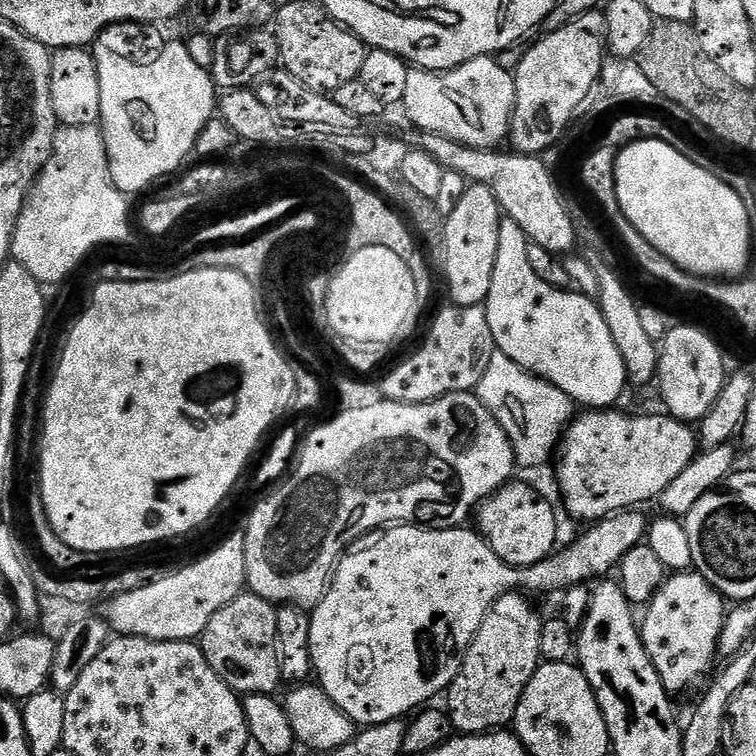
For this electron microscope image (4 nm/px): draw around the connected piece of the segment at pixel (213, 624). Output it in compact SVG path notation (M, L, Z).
M250 590L245 591L210 618L206 630L198 638L214 674L237 694L266 696L275 693L275 688L282 683L276 649L276 610L277 605L269 600L255 596Z

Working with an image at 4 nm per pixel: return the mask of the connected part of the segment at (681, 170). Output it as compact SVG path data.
M637 140L635 142L625 143L623 147L619 149L616 158L616 189L618 190L618 202L622 206L622 214L626 214L626 218L629 220L629 222L631 222L631 224L634 225L634 227L643 234L643 236L646 238L646 242L650 242L652 245L654 245L655 248L657 248L657 250L659 250L660 253L662 253L662 255L664 255L665 260L672 261L672 263L678 265L678 267L682 269L683 272L690 272L693 276L703 276L705 278L720 278L716 276L736 276L732 278L743 277L740 275L742 275L743 272L747 270L748 263L750 263L752 260L752 220L750 217L748 217L747 206L744 205L747 204L745 197L737 194L737 192L735 192L735 190L733 190L731 186L729 186L724 180L720 179L719 175L717 175L715 171L703 168L702 166L698 166L694 163L693 160L689 160L683 152L674 150L674 146L666 146L666 142L662 142L661 140Z

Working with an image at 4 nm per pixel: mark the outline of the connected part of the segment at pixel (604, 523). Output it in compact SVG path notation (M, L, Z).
M625 510L609 516L589 527L592 529L564 550L555 551L532 567L522 568L503 564L479 531L468 526L426 528L402 524L389 527L381 540L341 556L328 591L311 609L310 654L315 679L357 726L385 724L415 713L431 701L428 700L431 696L439 692L441 695L452 683L466 650L499 596L514 591L562 592L574 585L589 583L592 578L605 577L628 551L645 539L648 520L639 512Z

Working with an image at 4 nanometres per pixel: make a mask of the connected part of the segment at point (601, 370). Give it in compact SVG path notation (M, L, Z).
M507 218L501 219L500 233L498 234L498 258L494 258L494 274L490 278L490 294L483 305L486 310L486 318L490 318L490 334L494 334L496 347L499 351L506 353L518 366L531 372L532 375L540 377L541 380L549 380L554 386L558 386L558 390L565 392L577 405L584 404L580 406L588 410L611 409L615 405L612 403L623 394L624 388L626 389L628 375L626 374L626 366L622 362L622 354L618 354L618 346L614 346L614 338L610 338L610 326L606 326L606 318L602 318L600 305L591 295L579 290L555 288L542 282L542 278L538 278L538 274L534 274L534 269L530 266L529 243L527 234L522 230L522 226L518 226L518 222Z

